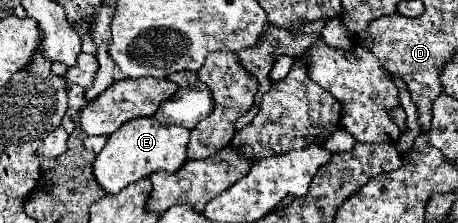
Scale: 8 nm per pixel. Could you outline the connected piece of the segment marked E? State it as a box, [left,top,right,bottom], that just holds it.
[94,117,190,193]

